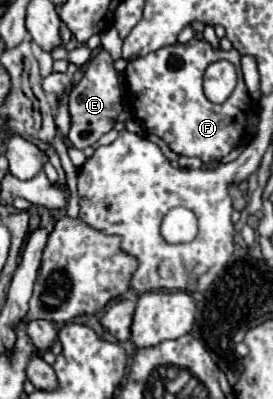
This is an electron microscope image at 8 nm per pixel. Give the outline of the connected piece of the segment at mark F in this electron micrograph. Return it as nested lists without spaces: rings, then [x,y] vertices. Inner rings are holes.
[[[190,39],[184,45],[174,43],[154,53],[148,53],[146,57],[128,61],[126,83],[134,99],[132,101],[134,115],[142,121],[142,125],[150,133],[166,141],[168,147],[176,151],[178,155],[198,157],[204,163],[210,163],[214,159],[226,157],[242,139],[242,133],[246,129],[244,111],[250,105],[250,95],[246,91],[246,85],[240,73],[240,53],[236,49],[230,49],[230,51],[212,49],[212,45],[206,39]],[[218,59],[234,61],[238,69],[238,85],[234,89],[234,95],[230,95],[230,99],[222,105],[210,103],[202,91],[202,75],[206,71],[206,65]],[[176,93],[182,97],[176,99]]]

